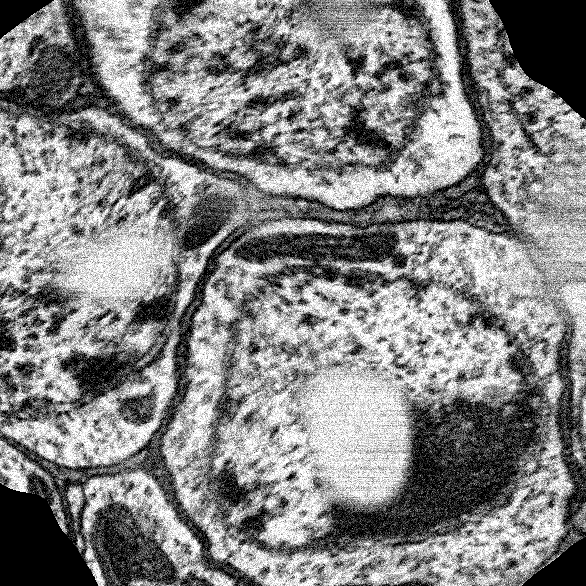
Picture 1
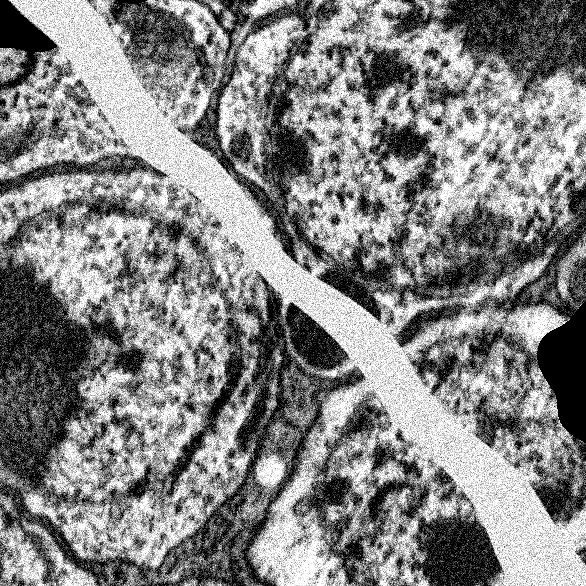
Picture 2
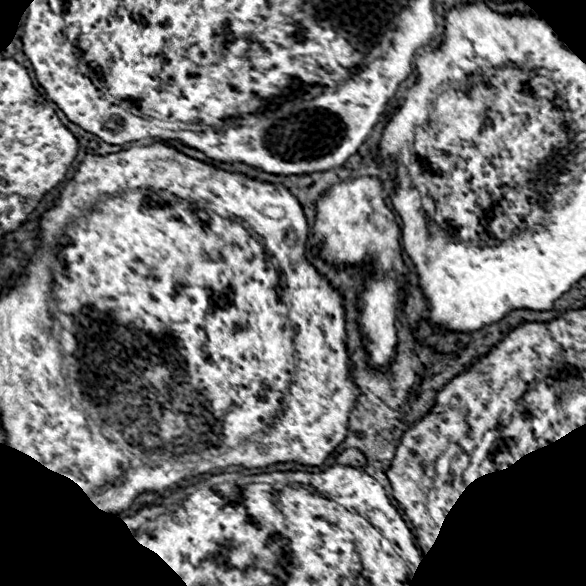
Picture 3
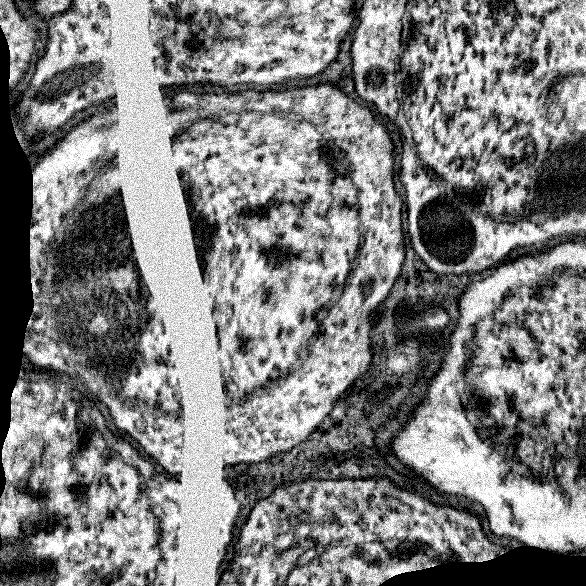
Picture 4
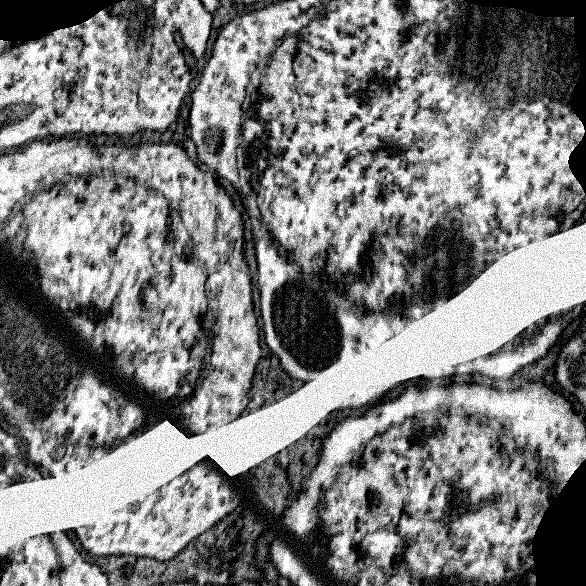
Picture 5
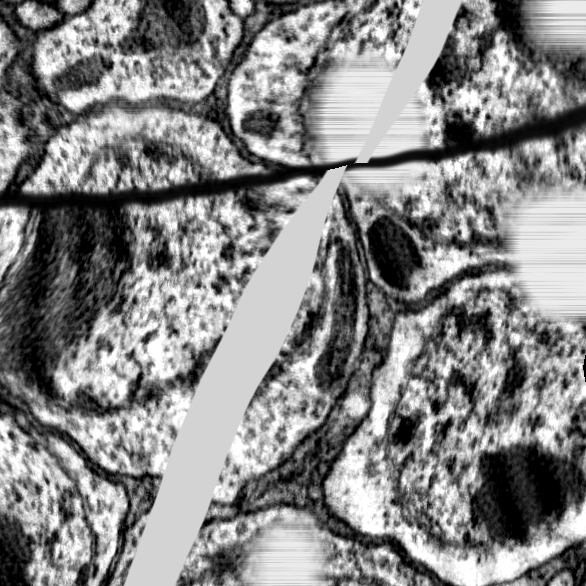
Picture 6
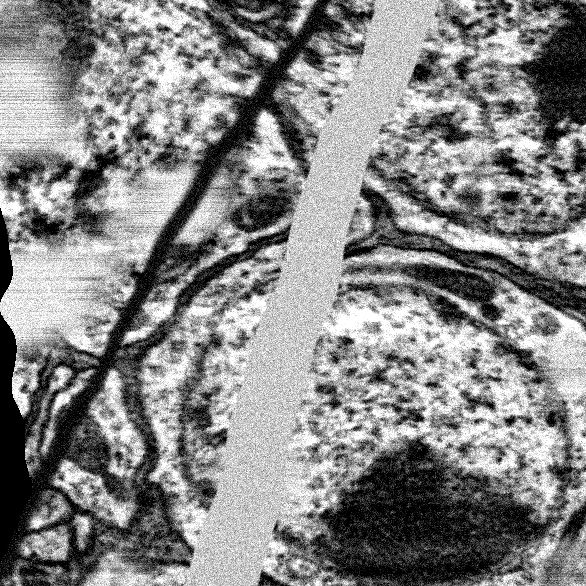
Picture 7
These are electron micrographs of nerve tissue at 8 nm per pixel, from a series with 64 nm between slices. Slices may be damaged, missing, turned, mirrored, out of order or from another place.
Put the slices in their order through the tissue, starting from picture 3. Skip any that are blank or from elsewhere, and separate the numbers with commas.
3, 4, 5, 2, 6, 1, 7

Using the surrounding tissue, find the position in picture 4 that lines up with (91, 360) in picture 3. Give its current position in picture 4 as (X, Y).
(95, 231)

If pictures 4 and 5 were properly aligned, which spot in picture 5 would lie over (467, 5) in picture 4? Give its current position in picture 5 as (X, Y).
(332, 87)

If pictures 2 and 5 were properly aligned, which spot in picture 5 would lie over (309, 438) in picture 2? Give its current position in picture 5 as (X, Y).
(301, 474)

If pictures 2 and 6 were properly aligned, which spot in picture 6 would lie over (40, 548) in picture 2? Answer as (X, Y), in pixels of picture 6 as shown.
(65, 459)

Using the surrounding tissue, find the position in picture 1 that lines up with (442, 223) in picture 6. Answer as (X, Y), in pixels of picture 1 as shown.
(157, 203)

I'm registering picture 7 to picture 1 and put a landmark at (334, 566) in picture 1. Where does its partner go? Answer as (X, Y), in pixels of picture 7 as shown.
(300, 569)

